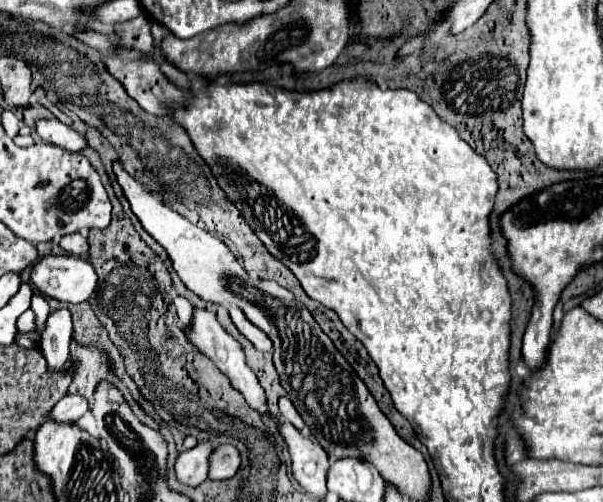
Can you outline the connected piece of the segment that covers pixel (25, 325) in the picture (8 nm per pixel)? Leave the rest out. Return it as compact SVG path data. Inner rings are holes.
M29 308L25 310L19 320L17 320L17 328L19 332L35 332L37 330L37 324L35 324L35 312Z

